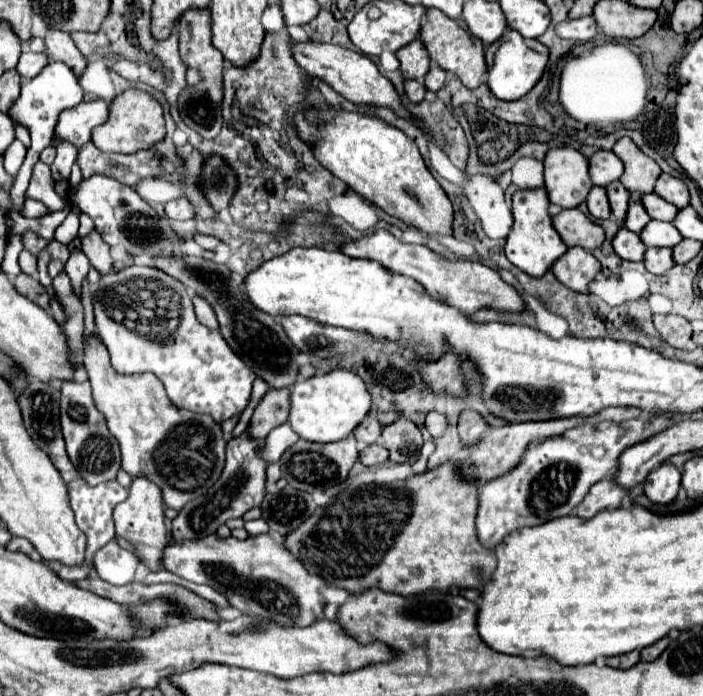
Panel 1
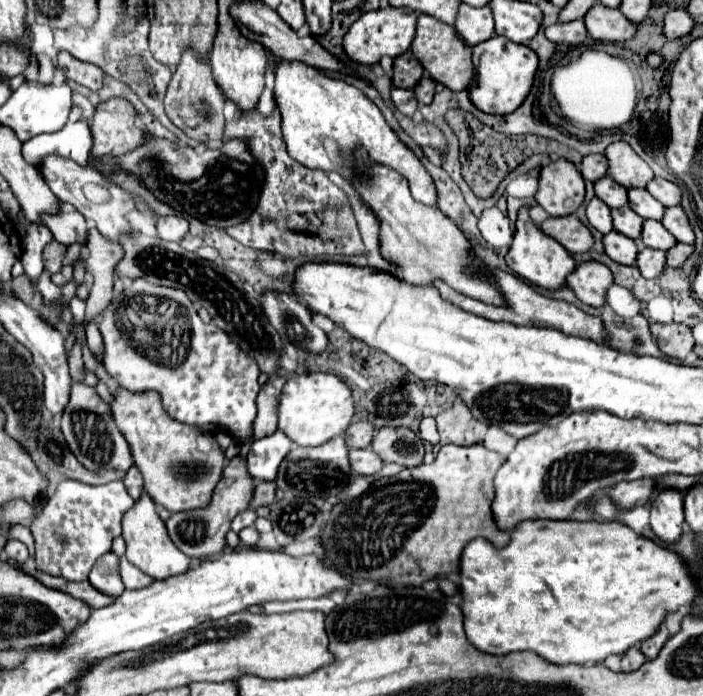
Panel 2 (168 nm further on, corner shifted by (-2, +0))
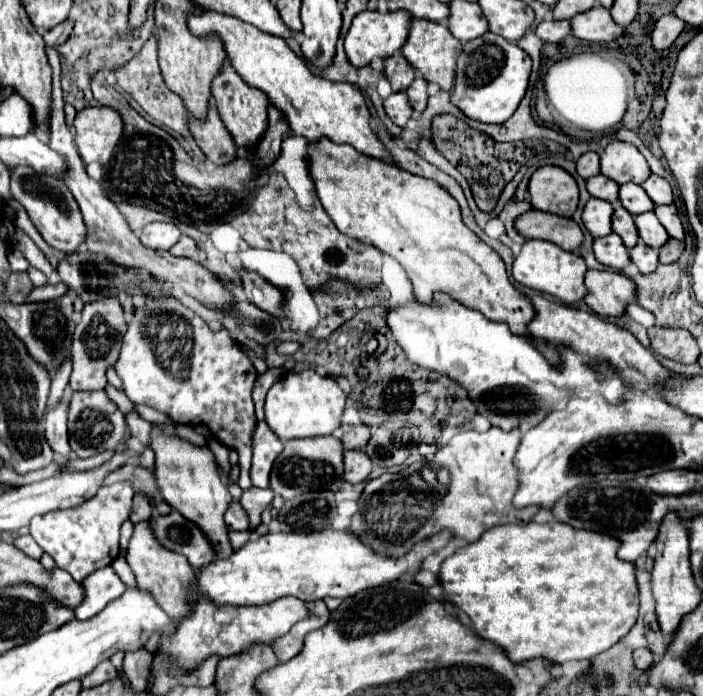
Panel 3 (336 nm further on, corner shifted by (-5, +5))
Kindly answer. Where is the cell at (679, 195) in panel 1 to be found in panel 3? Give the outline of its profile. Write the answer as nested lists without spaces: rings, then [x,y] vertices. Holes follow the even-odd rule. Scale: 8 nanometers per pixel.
[[[651,175],[641,187],[649,193],[649,197],[653,199],[655,205],[673,203],[673,189],[671,189],[671,185],[669,185],[667,179],[663,179],[659,175]]]

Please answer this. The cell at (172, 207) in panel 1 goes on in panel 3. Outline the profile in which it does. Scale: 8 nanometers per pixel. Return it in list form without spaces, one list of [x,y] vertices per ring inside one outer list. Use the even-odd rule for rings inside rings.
[[[155,221],[143,227],[141,241],[151,249],[171,249],[181,237],[181,229],[173,221]]]

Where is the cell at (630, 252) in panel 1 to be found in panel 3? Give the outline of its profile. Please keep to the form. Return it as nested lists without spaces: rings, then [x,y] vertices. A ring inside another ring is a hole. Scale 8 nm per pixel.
[[[617,233],[595,239],[593,251],[595,251],[595,257],[599,263],[613,267],[613,269],[625,269],[631,263],[629,249],[625,247],[623,239]]]

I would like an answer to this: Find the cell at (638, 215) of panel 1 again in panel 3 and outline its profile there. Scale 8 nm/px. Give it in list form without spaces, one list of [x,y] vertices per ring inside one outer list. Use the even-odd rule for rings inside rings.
[[[617,207],[615,213],[613,213],[613,233],[621,235],[623,243],[631,249],[639,243],[639,233],[637,233],[637,227],[635,227],[635,217],[625,209],[625,207]]]

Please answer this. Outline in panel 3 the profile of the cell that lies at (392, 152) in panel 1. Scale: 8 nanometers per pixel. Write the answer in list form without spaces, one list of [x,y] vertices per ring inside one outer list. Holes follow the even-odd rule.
[[[209,9],[199,17],[189,17],[189,29],[197,37],[209,33],[217,33],[221,37],[241,79],[269,97],[271,105],[277,107],[287,119],[293,135],[305,137],[309,143],[317,143],[323,137],[333,143],[349,143],[357,151],[369,157],[373,155],[375,159],[385,159],[389,155],[387,147],[369,125],[371,113],[363,93],[351,83],[337,83],[315,75],[307,63],[291,51],[285,39],[273,39],[249,23],[241,23],[241,19],[227,19],[227,15],[217,15]]]

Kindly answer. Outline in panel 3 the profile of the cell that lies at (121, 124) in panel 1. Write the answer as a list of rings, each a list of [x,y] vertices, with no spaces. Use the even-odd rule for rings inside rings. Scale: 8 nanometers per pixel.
[[[87,107],[77,113],[77,147],[85,163],[107,163],[123,135],[121,115],[111,107]]]

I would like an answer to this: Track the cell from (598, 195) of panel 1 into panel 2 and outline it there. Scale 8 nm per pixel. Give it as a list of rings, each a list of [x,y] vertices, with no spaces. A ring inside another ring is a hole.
[[[592,198],[590,204],[586,206],[586,216],[588,216],[588,224],[592,228],[596,228],[602,234],[608,234],[612,230],[612,218],[610,218],[610,208],[600,200],[600,198]]]

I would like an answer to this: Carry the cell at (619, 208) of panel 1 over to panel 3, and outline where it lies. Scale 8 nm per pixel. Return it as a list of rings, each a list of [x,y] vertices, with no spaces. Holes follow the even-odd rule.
[[[595,175],[593,179],[589,179],[587,181],[587,191],[591,193],[591,197],[605,199],[609,203],[619,201],[619,185],[613,183],[611,179],[607,179],[605,175]]]

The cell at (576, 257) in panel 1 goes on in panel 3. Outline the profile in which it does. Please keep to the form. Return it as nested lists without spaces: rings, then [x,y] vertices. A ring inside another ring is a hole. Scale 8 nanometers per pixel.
[[[589,269],[585,273],[585,287],[585,303],[597,315],[623,315],[627,303],[635,301],[633,281],[617,271]]]

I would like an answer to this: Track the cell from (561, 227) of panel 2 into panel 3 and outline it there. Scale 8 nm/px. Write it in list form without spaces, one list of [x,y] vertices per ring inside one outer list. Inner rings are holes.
[[[527,211],[515,221],[519,233],[527,239],[545,239],[561,249],[575,251],[583,245],[583,229],[569,217],[545,213],[545,211]]]

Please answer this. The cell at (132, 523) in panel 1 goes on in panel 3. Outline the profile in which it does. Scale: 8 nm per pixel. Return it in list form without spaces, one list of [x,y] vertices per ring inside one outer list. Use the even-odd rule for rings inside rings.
[[[151,519],[135,523],[133,537],[127,547],[127,563],[131,565],[135,577],[137,577],[137,587],[143,591],[153,591],[153,597],[169,615],[185,615],[185,587],[189,587],[189,579],[193,579],[193,567],[185,559],[185,555],[179,555],[157,541]]]

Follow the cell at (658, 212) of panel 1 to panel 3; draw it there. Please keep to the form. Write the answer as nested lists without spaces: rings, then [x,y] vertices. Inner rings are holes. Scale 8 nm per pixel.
[[[635,183],[621,185],[619,199],[621,199],[621,205],[625,205],[629,209],[629,213],[633,213],[633,215],[641,215],[645,211],[655,209],[655,203],[649,199],[649,195],[643,191],[643,187],[635,185]]]

